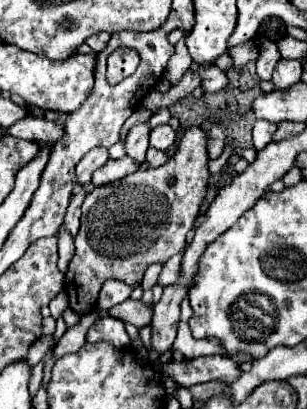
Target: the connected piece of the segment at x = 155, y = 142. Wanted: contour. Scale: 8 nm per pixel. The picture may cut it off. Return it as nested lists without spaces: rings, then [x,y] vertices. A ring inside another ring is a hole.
[[[170,124],[158,126],[150,132],[150,146],[156,150],[168,150],[174,144],[174,136],[176,132],[170,128]]]

